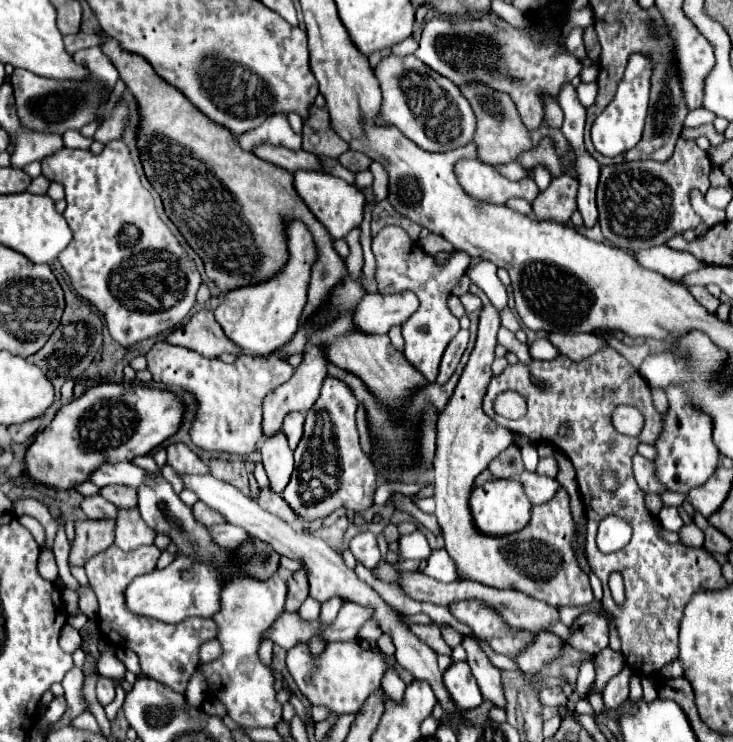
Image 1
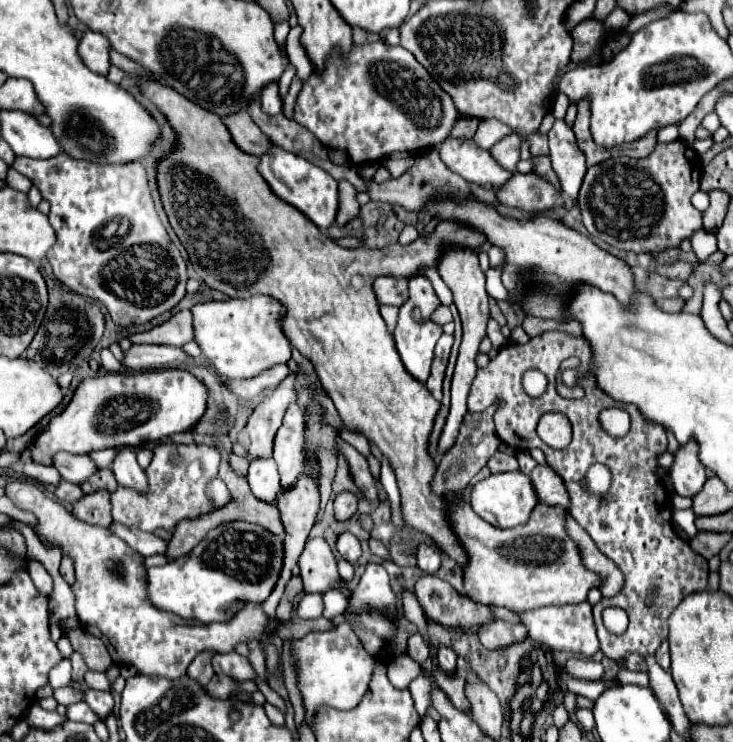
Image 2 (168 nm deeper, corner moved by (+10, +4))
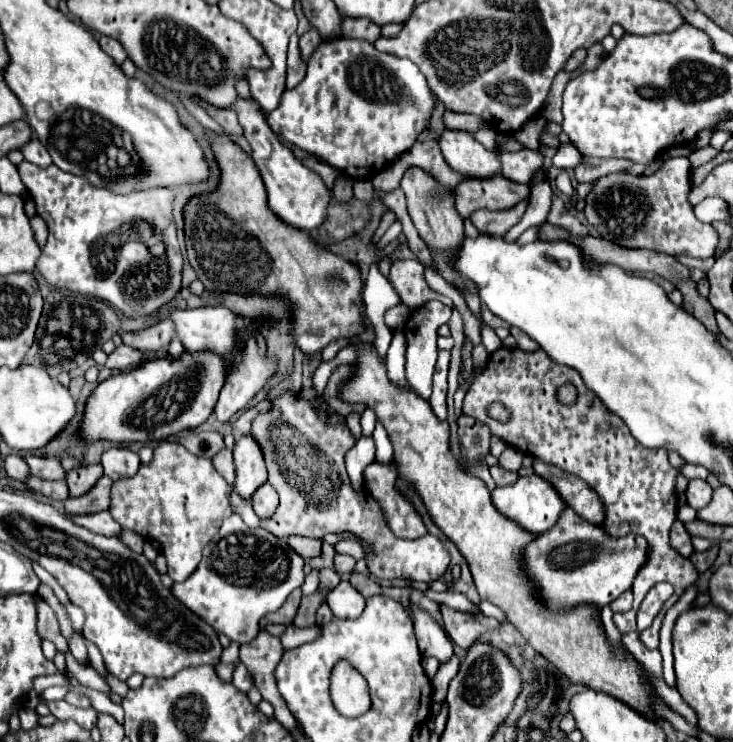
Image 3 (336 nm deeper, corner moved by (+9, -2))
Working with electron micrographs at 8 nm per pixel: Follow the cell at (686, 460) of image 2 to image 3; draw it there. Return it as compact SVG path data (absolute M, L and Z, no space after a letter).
M693 478L689 480L689 486L687 486L687 504L695 510L703 508L709 504L711 500L711 494L713 494L713 488L707 484L707 480L701 480L701 478Z

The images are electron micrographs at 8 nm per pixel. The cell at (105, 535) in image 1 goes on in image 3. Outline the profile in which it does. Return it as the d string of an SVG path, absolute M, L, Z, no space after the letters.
M103 476L87 494L79 498L67 498L65 510L69 516L85 516L85 514L97 514L109 508L109 492L111 492L111 480Z

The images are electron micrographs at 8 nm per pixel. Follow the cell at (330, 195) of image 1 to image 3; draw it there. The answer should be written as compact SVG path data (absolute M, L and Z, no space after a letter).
M237 98L235 102L235 110L239 114L239 122L243 124L245 130L245 138L251 144L251 158L263 178L263 184L267 188L267 196L269 196L269 208L287 224L301 228L301 230L315 230L319 228L325 218L327 218L327 206L331 200L331 190L323 184L321 176L315 174L313 170L309 170L307 166L303 166L293 152L283 146L277 136L273 134L273 130L269 128L267 120L263 118L263 114L259 112L259 106L251 100L243 100Z

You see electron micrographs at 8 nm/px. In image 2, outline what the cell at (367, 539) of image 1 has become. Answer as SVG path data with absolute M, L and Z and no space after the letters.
M346 532L346 534L342 534L342 536L338 538L336 550L338 550L340 556L342 556L344 560L348 560L352 566L356 566L358 558L360 558L360 554L362 554L358 538L356 538L354 534L350 534L350 532Z

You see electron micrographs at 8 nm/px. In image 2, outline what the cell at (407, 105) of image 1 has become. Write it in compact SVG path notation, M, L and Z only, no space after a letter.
M382 40L374 44L352 44L350 52L344 56L340 52L330 52L322 72L312 72L304 82L296 106L294 122L308 128L324 146L336 148L348 154L354 164L380 162L392 152L418 152L422 148L440 146L458 118L452 98L442 92L442 88L432 80L426 68L402 46L388 46Z

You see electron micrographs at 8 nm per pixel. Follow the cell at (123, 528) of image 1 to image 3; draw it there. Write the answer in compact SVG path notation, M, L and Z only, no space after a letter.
M159 442L153 454L153 460L149 464L141 464L135 478L113 482L111 488L111 516L121 524L121 528L137 532L145 540L157 540L161 542L161 552L167 558L169 564L169 576L175 582L183 582L199 564L203 546L217 534L223 518L231 516L229 496L231 486L223 480L223 476L215 470L213 462L207 458L199 458L185 450L185 446L175 442Z

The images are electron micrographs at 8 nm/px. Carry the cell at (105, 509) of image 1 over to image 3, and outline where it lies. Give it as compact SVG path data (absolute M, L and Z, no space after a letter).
M31 476L27 480L27 486L33 488L35 492L41 492L45 494L47 498L51 500L65 500L69 496L69 490L67 490L67 482L49 482L49 480L39 480L35 476Z

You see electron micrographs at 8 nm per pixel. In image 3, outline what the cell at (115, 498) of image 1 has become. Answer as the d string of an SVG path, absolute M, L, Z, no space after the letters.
M91 464L91 466L81 466L81 468L71 470L67 474L67 484L69 484L71 496L81 496L81 494L89 492L99 482L101 476L103 476L101 464Z

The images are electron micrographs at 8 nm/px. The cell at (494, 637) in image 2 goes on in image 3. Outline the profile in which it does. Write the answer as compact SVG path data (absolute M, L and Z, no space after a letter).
M441 606L441 614L443 614L445 632L461 648L469 648L487 630L499 628L499 622L489 616L473 616L467 612L457 612L447 606Z

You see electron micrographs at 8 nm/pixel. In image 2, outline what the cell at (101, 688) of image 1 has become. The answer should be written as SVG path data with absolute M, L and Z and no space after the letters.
M88 690L86 692L86 704L96 712L100 720L106 720L112 710L114 710L114 700L110 692L98 692L98 690Z

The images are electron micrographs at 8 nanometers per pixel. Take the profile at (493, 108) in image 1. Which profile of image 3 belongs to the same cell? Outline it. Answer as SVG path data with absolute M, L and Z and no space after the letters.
M517 150L517 152L501 152L499 160L503 164L503 176L513 180L513 178L525 178L529 182L529 178L533 176L535 170L539 170L543 166L543 158L539 152L533 150Z

